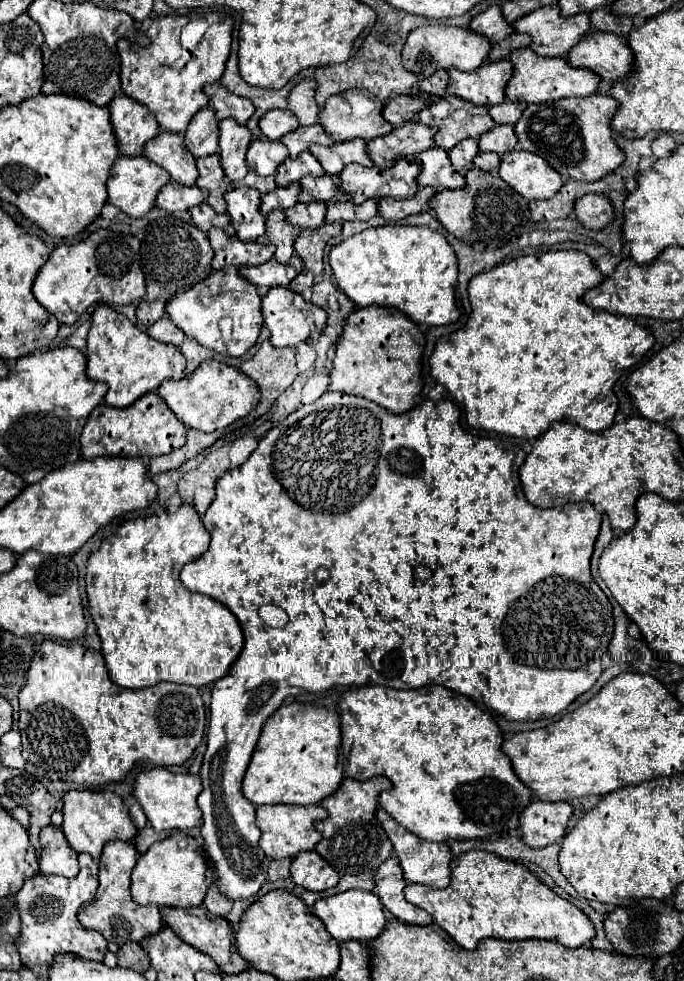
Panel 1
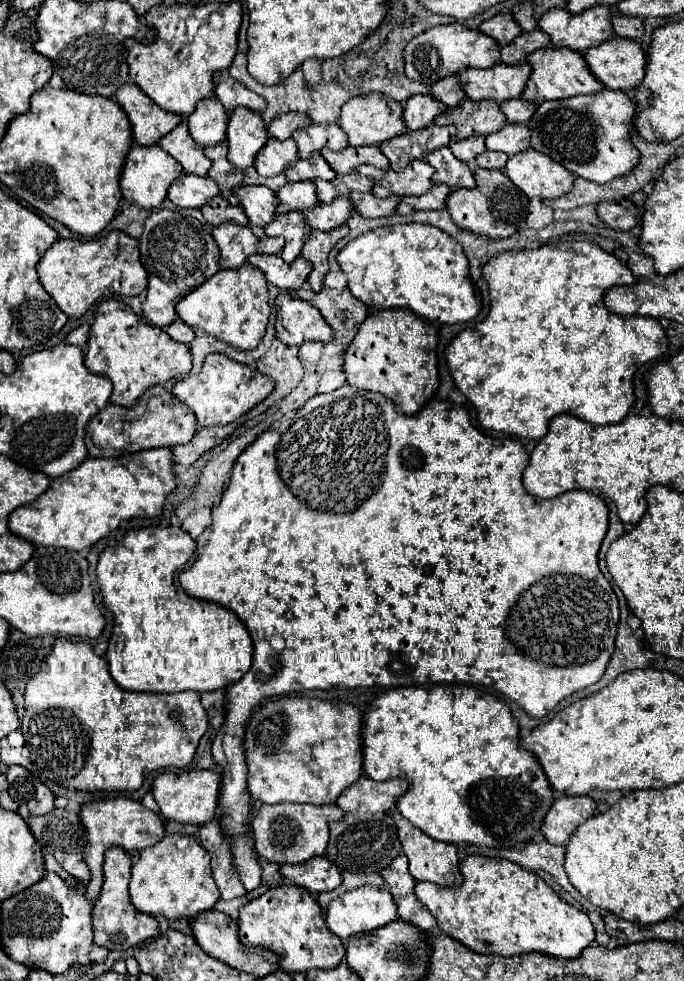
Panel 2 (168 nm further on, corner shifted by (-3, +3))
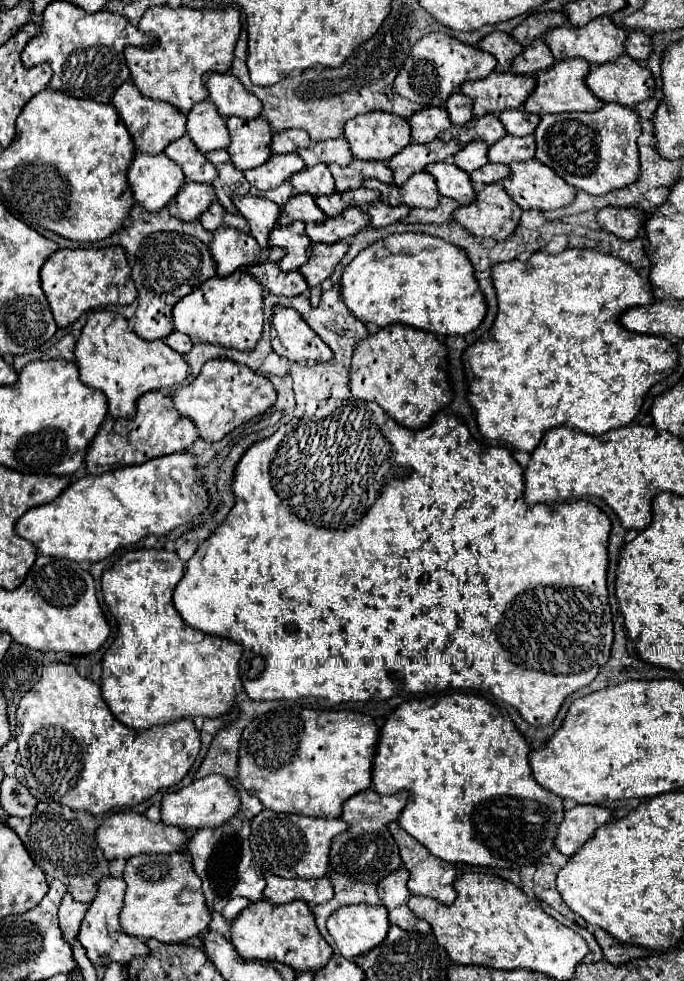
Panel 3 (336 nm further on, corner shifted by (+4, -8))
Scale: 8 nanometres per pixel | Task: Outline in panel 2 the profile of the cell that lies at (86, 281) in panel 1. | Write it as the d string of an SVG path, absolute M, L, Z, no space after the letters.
M121 230L95 240L57 240L37 264L43 288L71 318L81 318L97 300L113 296L141 296L147 290L147 272L139 262L139 242Z

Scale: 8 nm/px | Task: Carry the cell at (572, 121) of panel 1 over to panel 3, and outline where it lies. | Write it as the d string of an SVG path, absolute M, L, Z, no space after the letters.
M604 103L602 109L592 113L558 113L558 115L542 115L538 129L534 131L536 137L536 159L552 167L566 183L572 187L586 191L590 195L604 195L614 189L622 189L634 183L640 175L638 163L638 147L636 139L640 137L640 117L632 107L618 105L618 103Z

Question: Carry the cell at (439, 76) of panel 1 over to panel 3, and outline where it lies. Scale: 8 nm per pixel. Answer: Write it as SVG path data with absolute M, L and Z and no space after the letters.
M456 91L446 101L446 109L450 113L450 121L454 125L464 125L472 119L472 99L468 99L464 93Z

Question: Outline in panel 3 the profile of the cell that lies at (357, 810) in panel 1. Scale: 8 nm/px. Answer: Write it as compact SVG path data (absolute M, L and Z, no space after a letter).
M366 789L364 793L350 797L344 803L344 813L342 813L342 819L350 827L348 827L348 831L340 833L332 841L330 869L340 875L346 875L350 879L360 879L364 883L380 883L386 875L396 871L402 865L402 859L398 853L398 845L394 843L386 825L390 821L398 819L406 801L408 801L408 793L396 793L390 797L382 797L374 789Z

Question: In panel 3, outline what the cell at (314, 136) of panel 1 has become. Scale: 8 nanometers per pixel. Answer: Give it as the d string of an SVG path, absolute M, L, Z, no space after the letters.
M344 137L324 139L316 145L300 149L298 155L308 163L308 167L318 165L318 163L338 163L338 165L346 167L354 159L354 155L348 147L348 141Z

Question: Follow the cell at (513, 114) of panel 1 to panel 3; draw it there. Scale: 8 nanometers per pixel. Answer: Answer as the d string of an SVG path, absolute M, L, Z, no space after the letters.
M508 109L508 111L502 111L498 115L498 119L504 123L506 131L516 135L516 137L524 137L528 133L532 133L538 123L540 123L540 115L534 115L534 113L526 113L524 109Z

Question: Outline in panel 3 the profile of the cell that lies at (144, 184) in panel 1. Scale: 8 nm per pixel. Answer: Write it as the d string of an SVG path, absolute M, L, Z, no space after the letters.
M136 153L128 171L128 183L136 203L148 207L148 211L158 211L178 193L184 173L166 153Z

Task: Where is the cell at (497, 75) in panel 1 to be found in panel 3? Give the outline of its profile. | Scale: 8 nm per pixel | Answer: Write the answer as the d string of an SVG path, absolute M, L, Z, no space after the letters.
M492 73L480 81L468 81L460 87L464 95L474 101L474 117L488 113L502 113L506 109L518 109L536 87L534 75L516 73Z

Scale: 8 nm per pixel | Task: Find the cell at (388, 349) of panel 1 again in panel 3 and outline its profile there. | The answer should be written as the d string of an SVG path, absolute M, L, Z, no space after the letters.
M404 325L382 327L376 335L370 335L368 339L356 345L350 371L350 391L354 399L376 401L402 427L424 429L430 425L434 413L438 413L440 409L444 409L444 405L452 401L452 387L448 375L448 347L440 343L436 335L416 331L414 327Z

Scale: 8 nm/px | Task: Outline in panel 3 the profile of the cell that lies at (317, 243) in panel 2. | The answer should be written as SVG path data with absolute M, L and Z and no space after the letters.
M338 241L332 245L326 243L312 243L312 257L310 261L300 269L304 279L310 285L310 301L318 303L320 301L320 285L324 279L328 279L334 271L334 267L340 263L340 259L346 255L348 243Z

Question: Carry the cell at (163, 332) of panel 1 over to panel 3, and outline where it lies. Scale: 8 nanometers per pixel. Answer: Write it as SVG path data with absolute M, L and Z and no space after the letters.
M172 331L168 337L166 337L166 345L170 345L174 351L178 351L180 355L188 353L192 349L192 339L180 331Z

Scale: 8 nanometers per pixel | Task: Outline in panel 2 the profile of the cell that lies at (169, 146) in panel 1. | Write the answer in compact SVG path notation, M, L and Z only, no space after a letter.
M185 120L179 122L175 130L171 130L167 136L163 136L159 140L159 146L183 166L185 174L205 176L211 168L211 162L203 156L203 148L195 144L193 138L189 136Z

